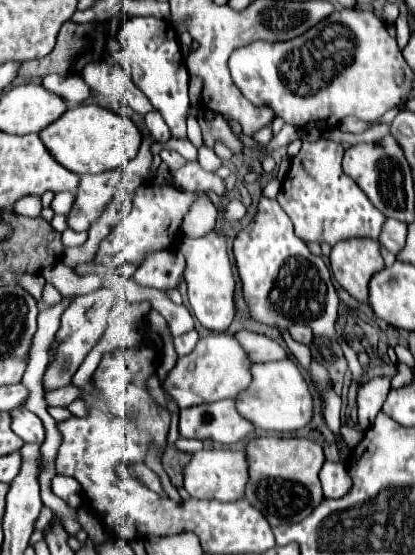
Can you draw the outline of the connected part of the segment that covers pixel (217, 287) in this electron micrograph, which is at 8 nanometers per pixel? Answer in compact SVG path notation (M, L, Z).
M212 230L204 238L180 238L180 250L186 256L184 280L188 284L188 302L198 322L212 332L226 332L236 316L234 288L236 280L228 258L226 234Z

